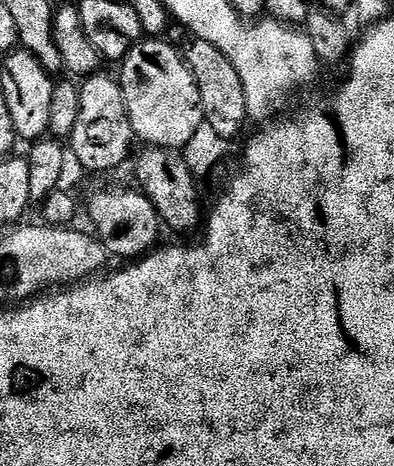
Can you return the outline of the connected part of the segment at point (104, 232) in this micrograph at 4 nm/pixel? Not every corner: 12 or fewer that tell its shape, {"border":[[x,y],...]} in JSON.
{"border":[[132,188],[88,196],[95,235],[111,255],[161,243],[154,202]]}

